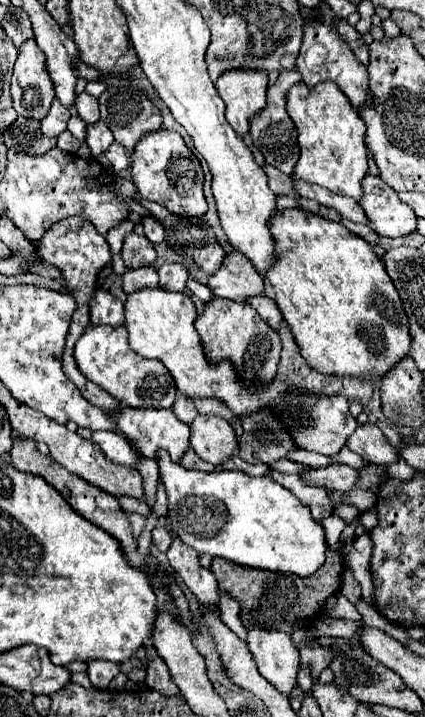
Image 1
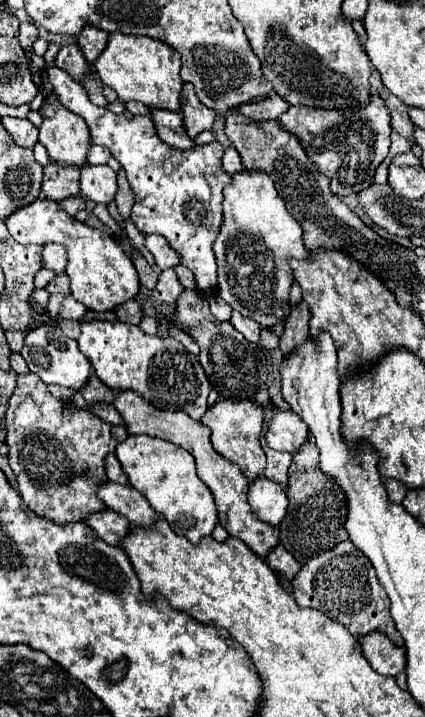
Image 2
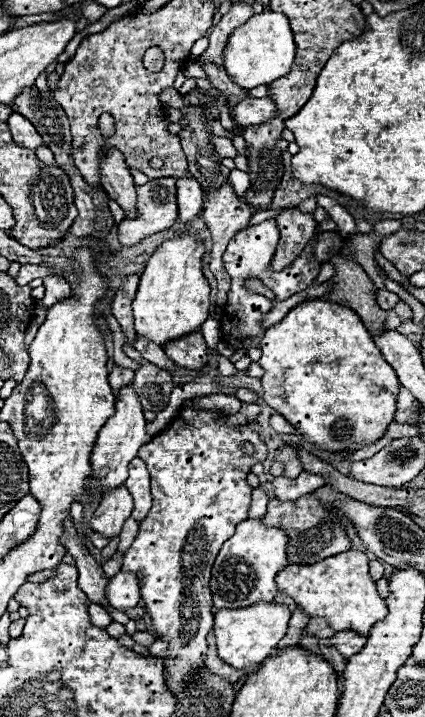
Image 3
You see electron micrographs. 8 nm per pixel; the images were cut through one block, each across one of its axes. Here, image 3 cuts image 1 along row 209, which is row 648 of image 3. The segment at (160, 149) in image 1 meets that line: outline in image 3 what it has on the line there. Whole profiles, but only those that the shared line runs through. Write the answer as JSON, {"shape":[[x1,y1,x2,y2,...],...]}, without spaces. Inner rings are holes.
{"shape":[[182,406,164,432,156,434,148,444,140,446,138,458,146,462,152,476,152,508,148,516,140,522,140,532,134,544,124,554,122,572,136,574,144,608,152,618,154,634,156,638,168,642,168,658,164,662,166,688,174,696,178,696,182,694,182,690,188,688,194,674,198,674,198,670,206,664,206,634,214,626,212,594,208,584,210,570,218,550,234,534,236,524,248,518,252,488,246,484,246,476,252,464,266,458,266,444,248,426,226,426,222,414],[244,442,254,444,254,452,250,456,244,454]]}

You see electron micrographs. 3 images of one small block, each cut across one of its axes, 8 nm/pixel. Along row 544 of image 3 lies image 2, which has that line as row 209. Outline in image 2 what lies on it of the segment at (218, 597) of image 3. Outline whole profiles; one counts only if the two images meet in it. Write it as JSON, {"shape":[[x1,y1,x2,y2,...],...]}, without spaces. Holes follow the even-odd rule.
{"shape":[[242,170,232,174,232,182,224,190,224,214,220,234,214,240,214,256,218,264,218,294,240,314,250,316,260,326,274,326,278,320,284,320,290,314,288,294,294,282,288,258,306,258,306,246,302,242,302,228,286,210,284,200,278,196,274,182,268,174,258,170]]}

